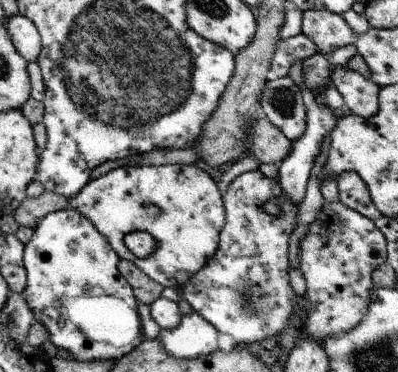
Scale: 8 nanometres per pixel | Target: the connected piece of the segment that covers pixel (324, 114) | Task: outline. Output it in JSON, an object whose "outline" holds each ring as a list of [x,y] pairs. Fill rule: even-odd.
{"outline":[[[295,60],[294,64],[290,66],[288,70],[288,76],[292,81],[301,89],[302,101],[304,101],[304,107],[307,113],[307,129],[305,134],[298,141],[293,142],[293,152],[289,154],[279,164],[279,182],[281,183],[282,190],[285,191],[285,195],[293,201],[293,204],[297,207],[302,204],[304,200],[304,193],[306,192],[306,184],[308,184],[308,178],[310,178],[310,170],[314,166],[316,157],[321,153],[320,147],[324,140],[324,137],[330,130],[337,125],[336,112],[332,111],[326,104],[325,106],[319,106],[315,101],[315,96],[312,91],[307,87],[304,78],[303,60]]]}

